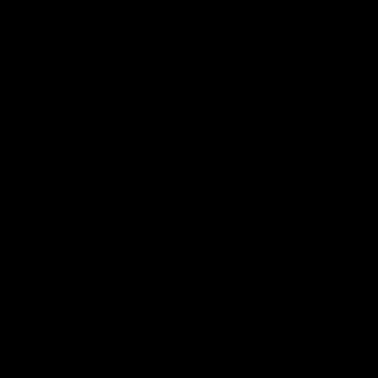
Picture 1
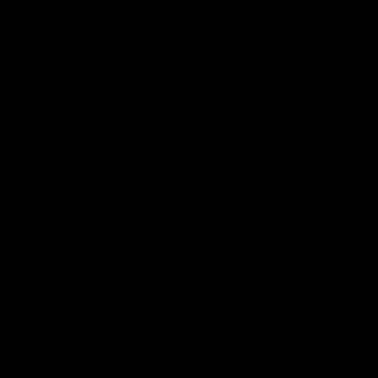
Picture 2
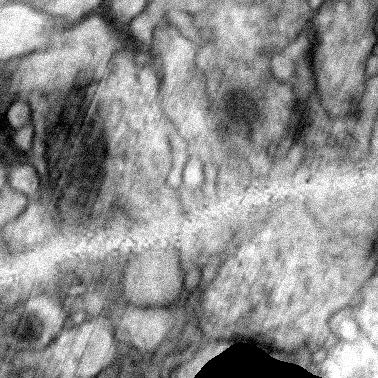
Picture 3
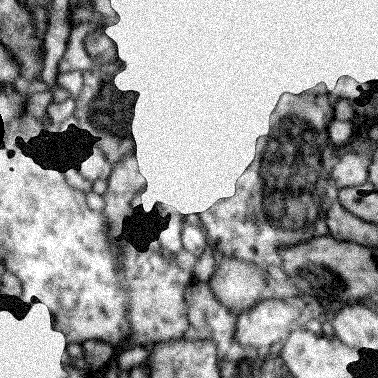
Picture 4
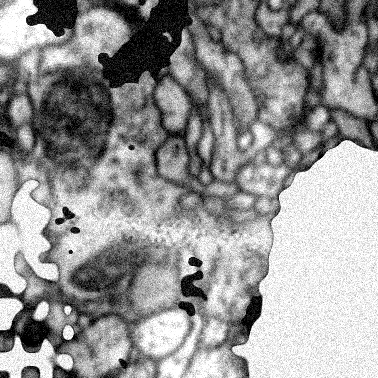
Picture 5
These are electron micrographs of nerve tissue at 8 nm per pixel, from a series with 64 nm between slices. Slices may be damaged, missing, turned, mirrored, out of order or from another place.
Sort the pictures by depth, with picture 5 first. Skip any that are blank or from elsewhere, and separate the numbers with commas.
5, 3, 4

